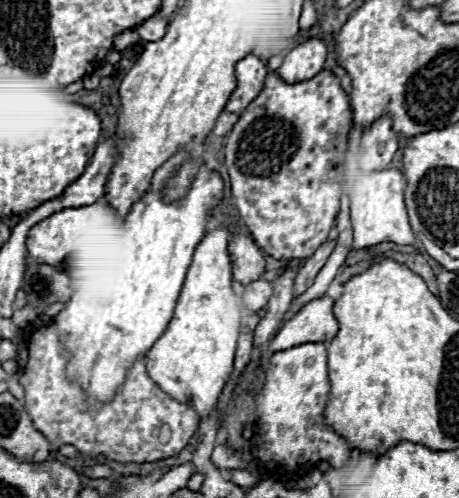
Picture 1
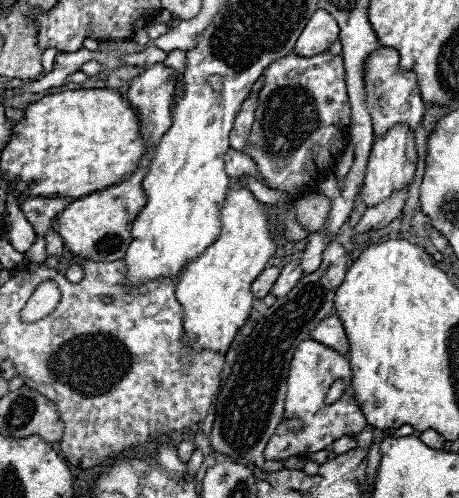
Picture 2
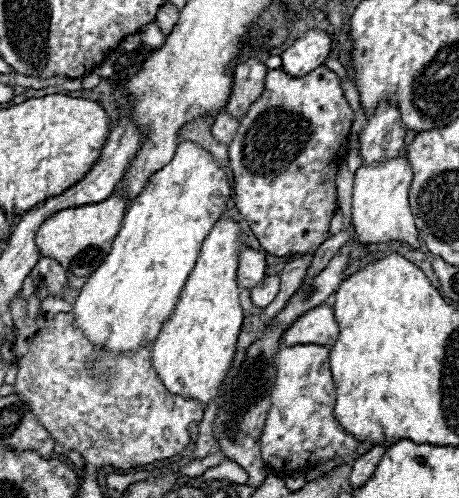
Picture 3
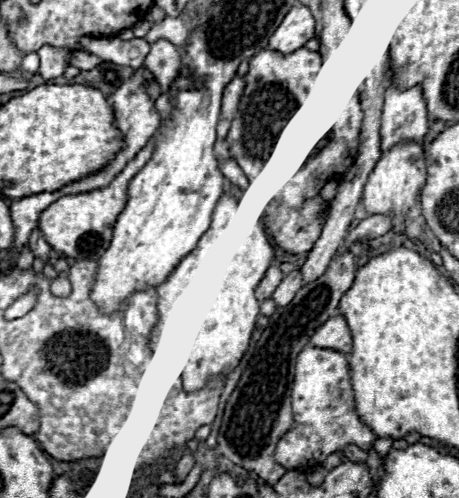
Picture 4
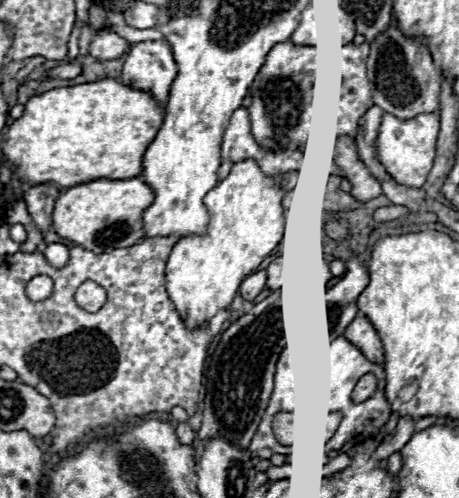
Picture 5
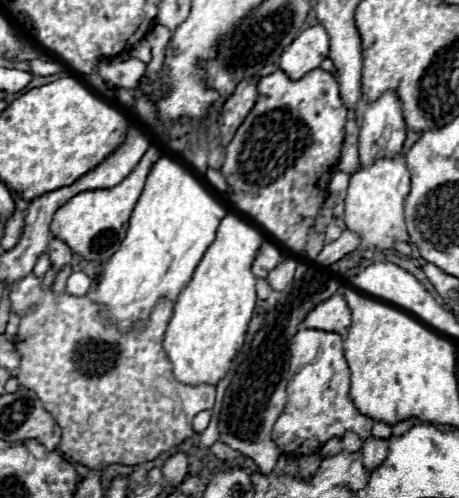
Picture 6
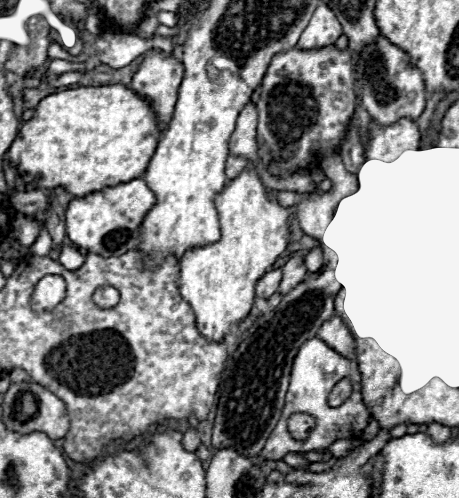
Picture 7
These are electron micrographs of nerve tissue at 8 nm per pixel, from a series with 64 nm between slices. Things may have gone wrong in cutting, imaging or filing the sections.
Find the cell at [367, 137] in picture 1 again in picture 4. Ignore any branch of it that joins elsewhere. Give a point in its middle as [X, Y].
[404, 119]

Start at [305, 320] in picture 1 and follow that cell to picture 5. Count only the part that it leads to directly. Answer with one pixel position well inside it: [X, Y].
[361, 332]

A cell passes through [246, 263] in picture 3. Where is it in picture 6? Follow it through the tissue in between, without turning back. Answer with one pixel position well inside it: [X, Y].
[269, 257]

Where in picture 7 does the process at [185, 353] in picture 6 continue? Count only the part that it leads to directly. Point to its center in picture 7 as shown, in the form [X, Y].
[219, 280]

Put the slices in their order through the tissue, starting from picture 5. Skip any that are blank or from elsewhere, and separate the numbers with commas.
5, 7, 2, 4, 6, 3, 1

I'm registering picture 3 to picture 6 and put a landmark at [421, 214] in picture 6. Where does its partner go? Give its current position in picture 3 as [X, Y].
[429, 203]

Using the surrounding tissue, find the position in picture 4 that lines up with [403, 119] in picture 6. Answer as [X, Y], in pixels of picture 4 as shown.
[419, 118]

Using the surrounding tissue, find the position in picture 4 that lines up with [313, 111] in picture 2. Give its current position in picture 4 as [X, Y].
[296, 102]

